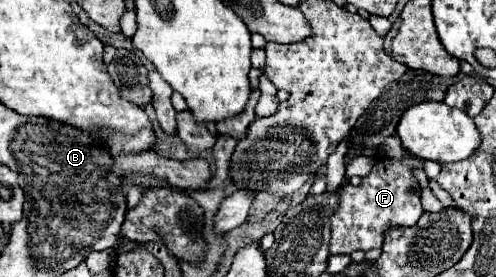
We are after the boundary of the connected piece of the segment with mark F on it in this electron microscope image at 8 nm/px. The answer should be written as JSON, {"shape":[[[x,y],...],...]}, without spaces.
{"shape":[[[407,155],[403,163],[391,161],[387,157],[377,157],[375,167],[363,179],[361,185],[345,185],[341,191],[341,205],[337,213],[331,217],[331,253],[353,253],[357,249],[369,251],[373,247],[383,245],[383,231],[391,225],[415,225],[423,213],[419,193],[413,191],[417,187],[417,179],[411,175],[413,167],[421,167],[421,159]]]}

